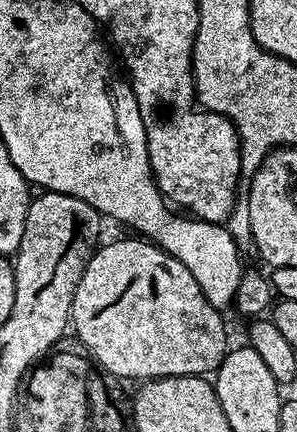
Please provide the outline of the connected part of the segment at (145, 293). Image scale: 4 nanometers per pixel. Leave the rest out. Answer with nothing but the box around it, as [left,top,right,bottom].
[70,239,229,383]

